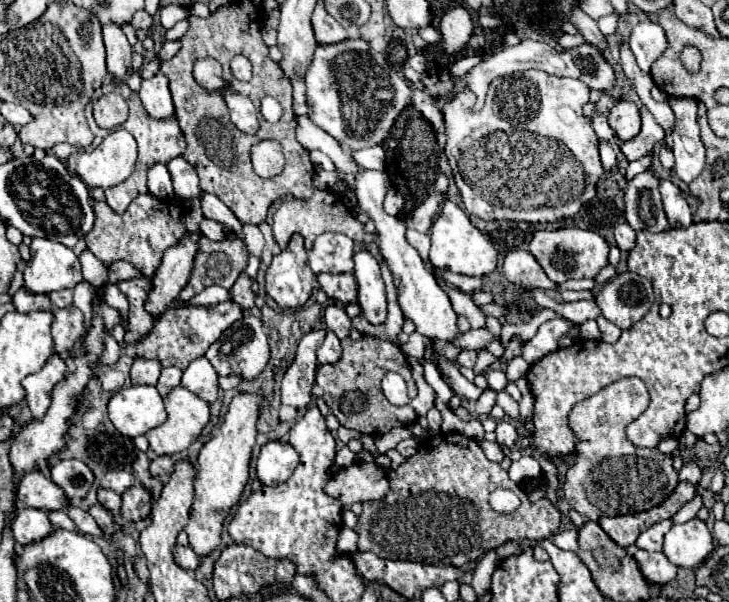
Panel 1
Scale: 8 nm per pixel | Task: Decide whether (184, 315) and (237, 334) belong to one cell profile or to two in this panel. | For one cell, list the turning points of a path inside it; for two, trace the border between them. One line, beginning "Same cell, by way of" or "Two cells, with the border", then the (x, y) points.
Two cells, with the border (205, 355), (211, 344), (214, 344), (229, 326), (232, 326), (237, 320), (244, 318), (246, 313)

